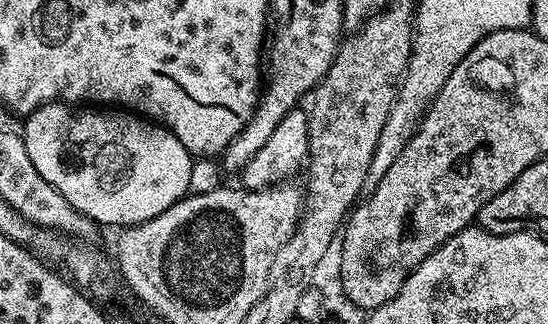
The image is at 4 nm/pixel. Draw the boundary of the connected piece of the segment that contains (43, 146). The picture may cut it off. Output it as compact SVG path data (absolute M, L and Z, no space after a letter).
M55 102L40 105L35 112L31 112L29 116L25 117L24 124L26 124L26 129L21 129L20 135L26 142L28 158L32 158L32 166L36 166L36 170L40 170L40 178L44 178L44 182L51 184L60 194L64 194L64 198L68 198L70 205L80 214L93 220L95 225L115 224L115 229L121 230L129 228L131 224L148 222L148 218L156 218L160 214L164 214L164 210L168 210L168 206L172 206L188 193L189 178L192 175L194 164L190 151L183 146L180 138L176 138L176 134L172 134L161 124L149 118L143 118L129 110L107 110L102 106L71 106L66 102Z

